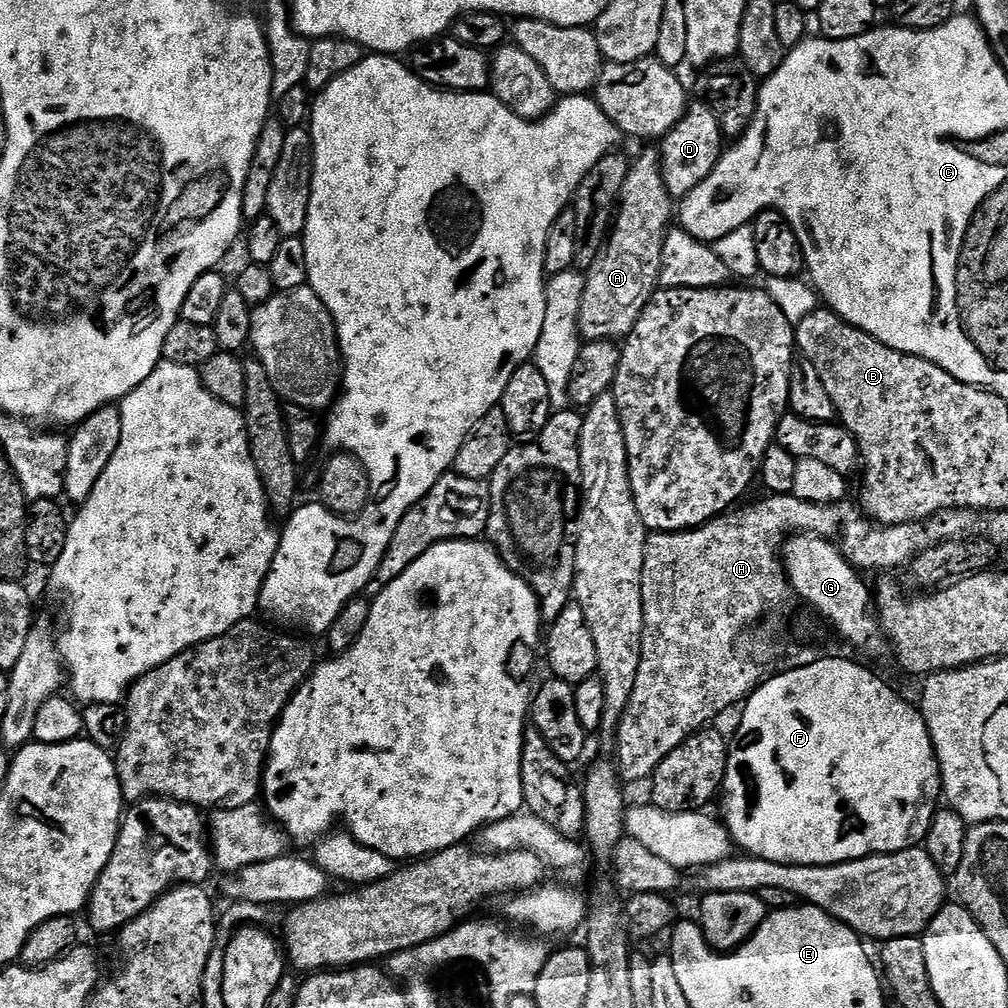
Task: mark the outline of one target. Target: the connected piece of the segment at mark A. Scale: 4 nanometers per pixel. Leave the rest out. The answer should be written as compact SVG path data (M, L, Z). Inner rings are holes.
M652 146L645 148L648 149L637 160L631 161L626 174L626 182L620 191L612 230L608 233L608 243L604 245L604 249L600 251L596 261L586 269L582 306L578 314L580 335L585 341L619 341L621 338L627 338L634 330L642 310L651 302L653 294L658 290L660 268L664 264L662 262L662 246L674 220L674 201L666 190L666 182L662 182L659 151Z

